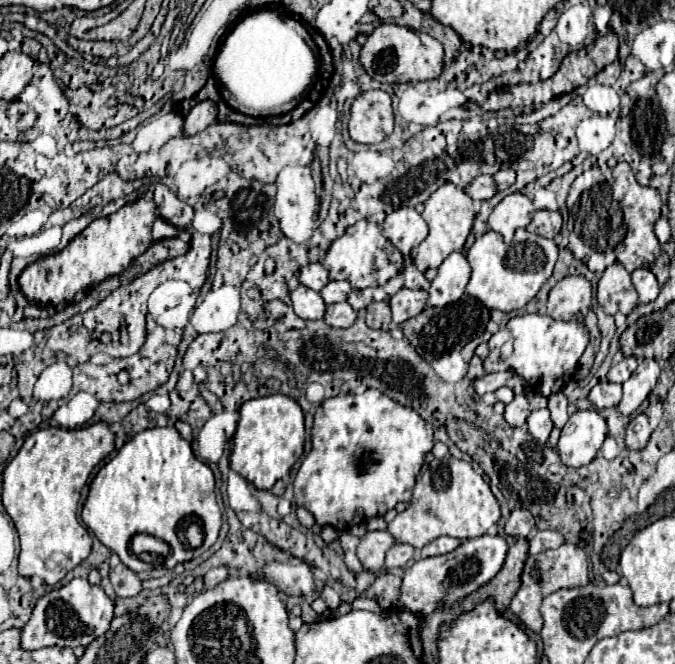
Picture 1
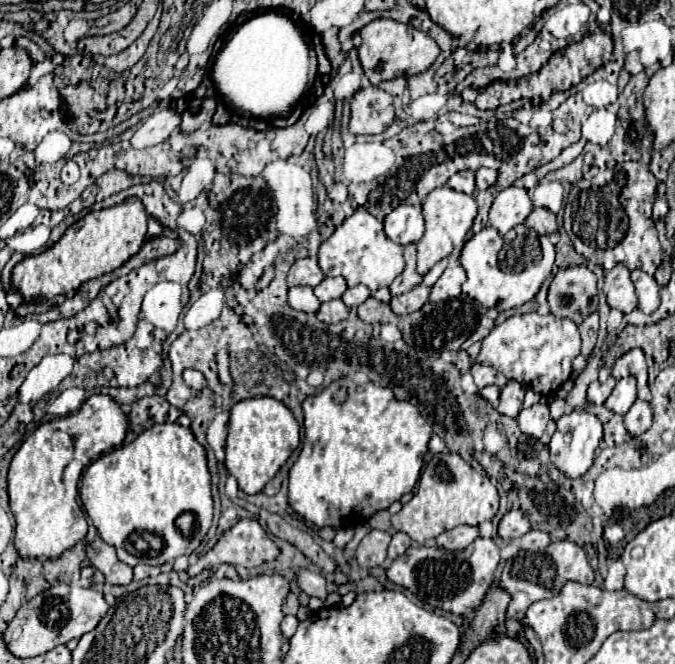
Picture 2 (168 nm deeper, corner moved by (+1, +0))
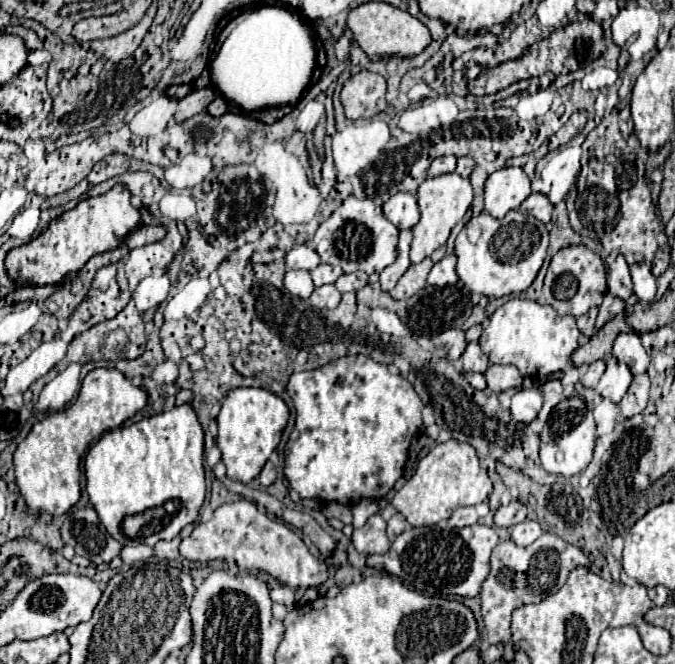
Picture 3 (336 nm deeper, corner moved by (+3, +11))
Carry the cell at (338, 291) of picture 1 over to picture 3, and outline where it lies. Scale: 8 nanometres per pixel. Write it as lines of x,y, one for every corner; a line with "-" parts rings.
319,263
319,267
315,267
315,269
311,271
313,285
315,285
315,287
321,287
321,285
325,285
325,283
335,283
341,273
343,273
343,271
341,271
339,267
333,267
333,265
327,265
327,263

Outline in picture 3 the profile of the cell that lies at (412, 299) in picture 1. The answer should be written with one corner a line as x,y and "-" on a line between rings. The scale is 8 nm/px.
425,257
421,263
411,263
411,267
403,273
403,277
399,279
399,283
395,285
395,289
391,291
393,299
407,299
413,297
417,291
421,291
427,283
427,275
433,267
433,261
429,257

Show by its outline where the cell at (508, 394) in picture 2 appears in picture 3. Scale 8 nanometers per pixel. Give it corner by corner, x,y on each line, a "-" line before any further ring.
489,365
487,371
483,373
487,379
487,387
493,389
495,393
501,393
509,387
519,387
523,377
521,373
517,373
517,369
513,369
511,365

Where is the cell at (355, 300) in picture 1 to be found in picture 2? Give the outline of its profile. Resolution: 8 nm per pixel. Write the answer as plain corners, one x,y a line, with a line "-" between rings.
355,286
355,288
349,288
349,290
341,296
341,300
343,300
349,308
355,308
355,306
363,304
369,296
371,296
371,292
369,292
367,286

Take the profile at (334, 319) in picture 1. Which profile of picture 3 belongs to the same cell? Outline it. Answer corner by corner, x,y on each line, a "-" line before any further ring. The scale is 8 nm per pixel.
321,285
309,297
309,303
315,309
335,309
339,301
341,301
341,293
335,289
335,285

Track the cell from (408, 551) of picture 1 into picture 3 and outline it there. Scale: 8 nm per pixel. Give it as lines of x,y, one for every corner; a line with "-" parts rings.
395,513
395,515
387,521
387,535
389,535
389,539
393,541
393,537
397,537
399,533
403,533
407,527
409,527
407,519
405,519
401,513

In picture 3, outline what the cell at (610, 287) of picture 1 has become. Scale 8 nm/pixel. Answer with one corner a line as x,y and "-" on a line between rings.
619,255
611,265
609,265
609,277
607,277
607,291
613,297
627,299
633,293
633,281
629,275
629,265
623,255

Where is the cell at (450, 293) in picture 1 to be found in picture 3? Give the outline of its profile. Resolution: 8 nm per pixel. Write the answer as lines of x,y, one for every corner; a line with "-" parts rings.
451,253
447,257
443,257
439,263
433,265
431,273
429,273
429,283
431,285
439,285
439,287
445,287
445,285
453,285
457,283
457,273
455,273
455,261
457,257

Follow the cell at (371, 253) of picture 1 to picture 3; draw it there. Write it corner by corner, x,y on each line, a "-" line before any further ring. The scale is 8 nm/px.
347,197
339,209
331,213
327,221
323,221
311,241
313,249
319,253
323,263
339,265
343,273
365,271
365,273
381,273
387,265
395,261
395,245
397,245
399,229
385,219
385,215
375,207
369,199

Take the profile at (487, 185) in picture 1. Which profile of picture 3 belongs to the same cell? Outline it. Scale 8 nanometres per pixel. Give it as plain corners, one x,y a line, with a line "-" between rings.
455,155
437,157
437,159
429,165
427,175
429,175
429,177
437,177
437,175
443,175
443,173
451,173
451,171
455,171
455,163
457,163
457,157
455,157

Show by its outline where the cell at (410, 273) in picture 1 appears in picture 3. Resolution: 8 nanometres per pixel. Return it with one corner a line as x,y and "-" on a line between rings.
401,231
399,241
397,241
397,259
379,273
379,283
381,283
383,291
391,291
397,285
397,281
401,279
401,275
405,273
405,269
411,265
411,261
409,261
411,239
413,239
411,231

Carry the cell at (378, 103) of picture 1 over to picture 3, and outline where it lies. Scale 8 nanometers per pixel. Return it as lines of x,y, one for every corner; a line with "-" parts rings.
359,71
341,89
341,103
347,119
369,119
387,107
387,83
379,73

